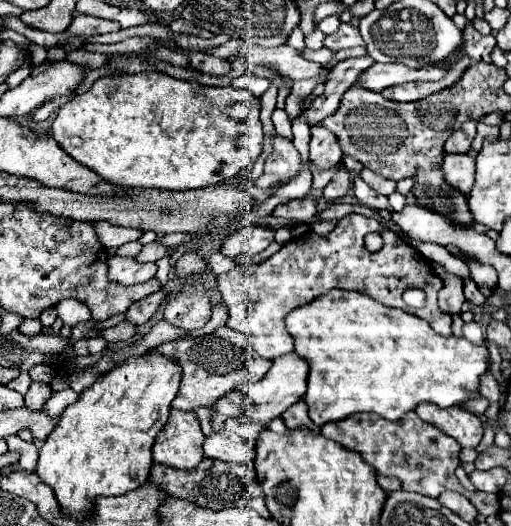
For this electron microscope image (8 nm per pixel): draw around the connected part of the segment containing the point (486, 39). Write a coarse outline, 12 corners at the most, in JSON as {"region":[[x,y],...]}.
{"region":[[473,24],[465,30],[465,54],[491,62],[493,34],[479,34]]}

